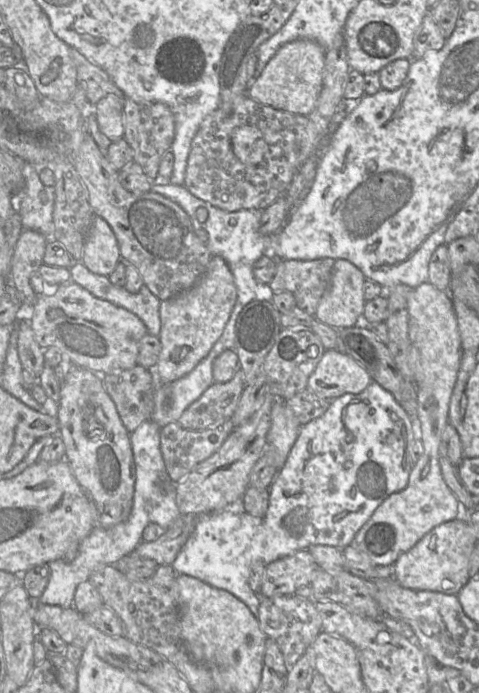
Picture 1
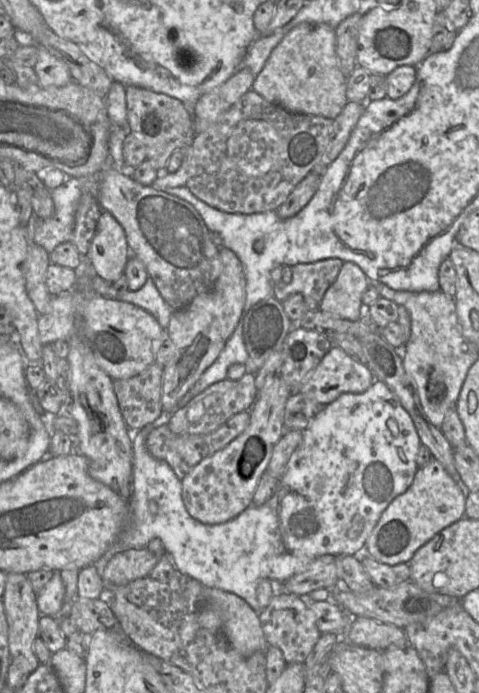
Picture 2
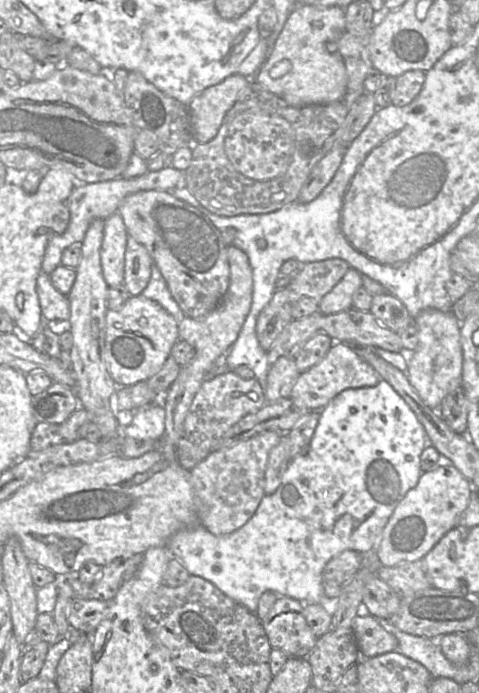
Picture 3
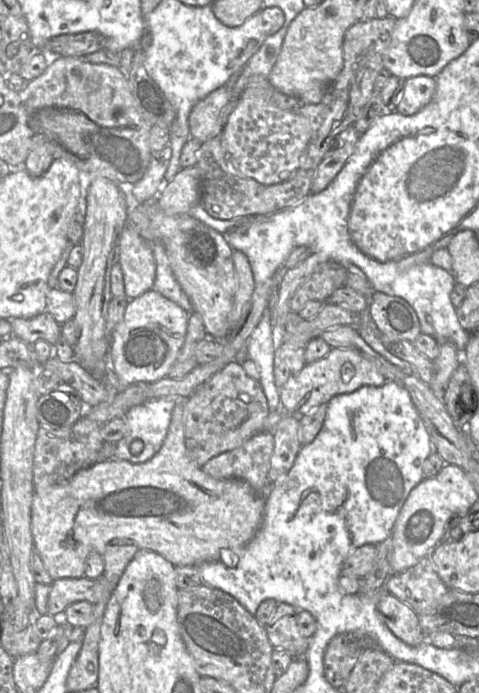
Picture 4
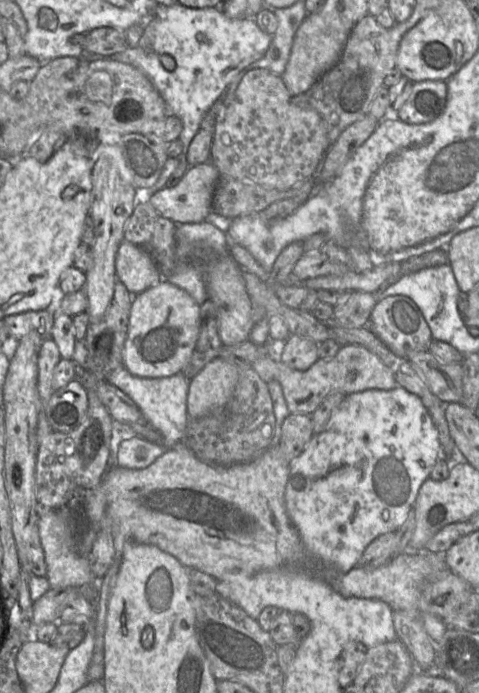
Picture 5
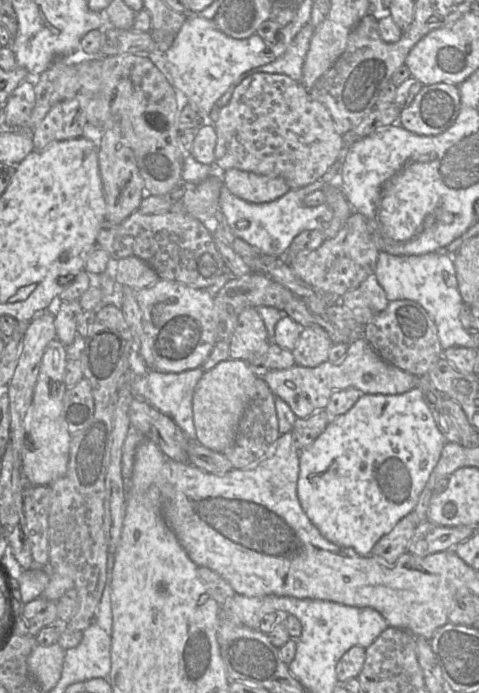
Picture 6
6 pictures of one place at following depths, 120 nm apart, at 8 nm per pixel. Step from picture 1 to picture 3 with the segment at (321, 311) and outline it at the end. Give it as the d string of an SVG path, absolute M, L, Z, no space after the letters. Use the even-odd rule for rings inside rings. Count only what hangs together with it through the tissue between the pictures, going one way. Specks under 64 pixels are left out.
M349 268L343 278L327 293L318 304L322 315L333 315L352 308L353 294L362 287L362 275Z

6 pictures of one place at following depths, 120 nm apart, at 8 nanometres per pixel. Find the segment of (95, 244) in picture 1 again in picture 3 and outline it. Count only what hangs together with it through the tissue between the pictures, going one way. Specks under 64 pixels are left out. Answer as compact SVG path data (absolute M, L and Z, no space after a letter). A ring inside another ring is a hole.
M118 212L105 219L100 258L103 276L109 287L124 283L127 238L126 226Z

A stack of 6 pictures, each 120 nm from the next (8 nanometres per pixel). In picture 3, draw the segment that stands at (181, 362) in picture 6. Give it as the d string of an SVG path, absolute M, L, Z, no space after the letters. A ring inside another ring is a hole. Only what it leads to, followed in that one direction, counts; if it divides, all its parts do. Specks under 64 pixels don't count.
M141 294L129 297L120 310L106 313L104 361L108 372L118 386L146 381L162 368L178 339L178 322L167 310Z

